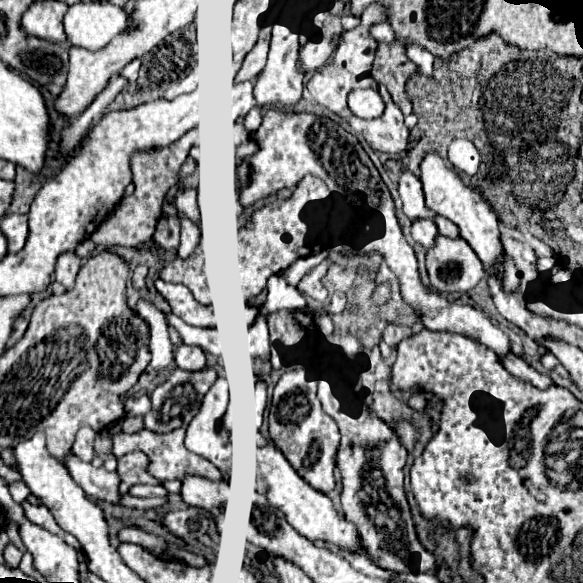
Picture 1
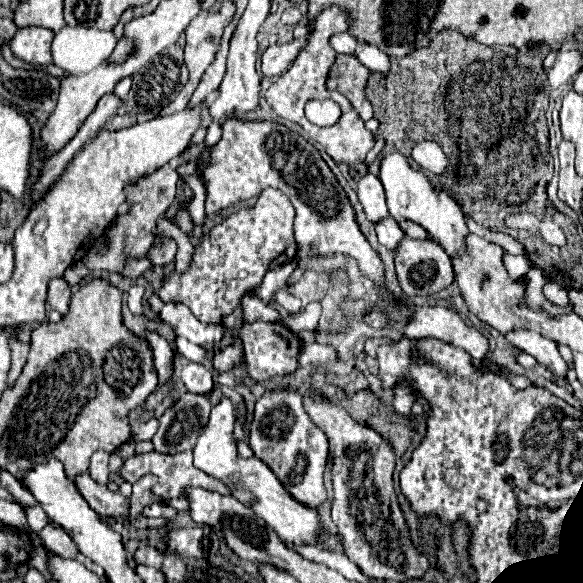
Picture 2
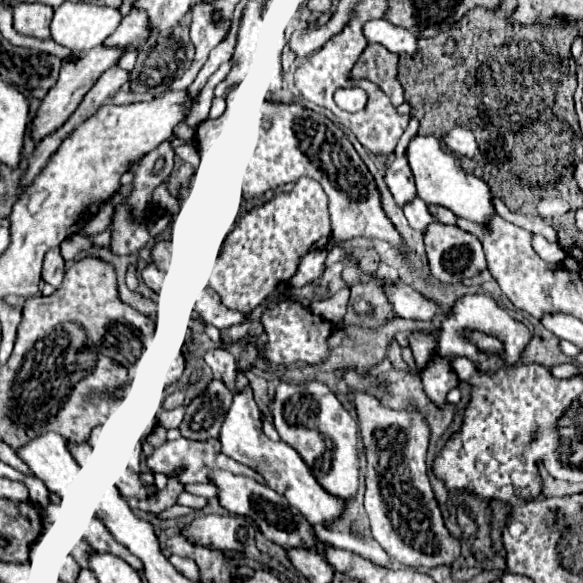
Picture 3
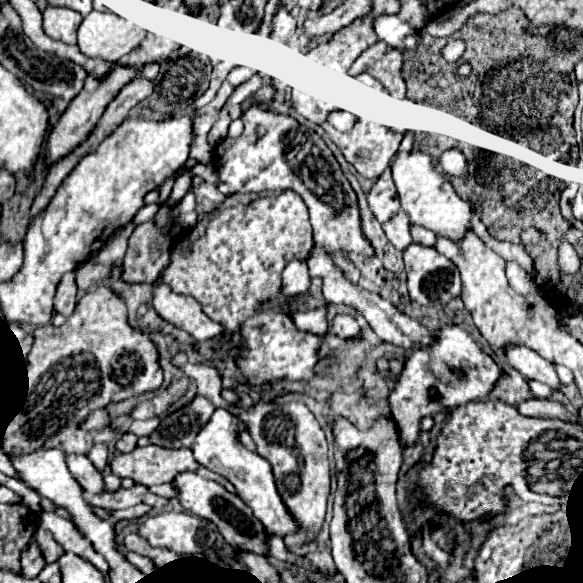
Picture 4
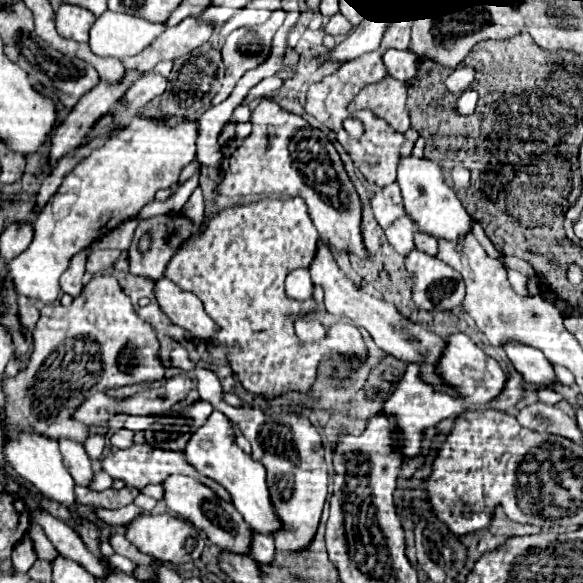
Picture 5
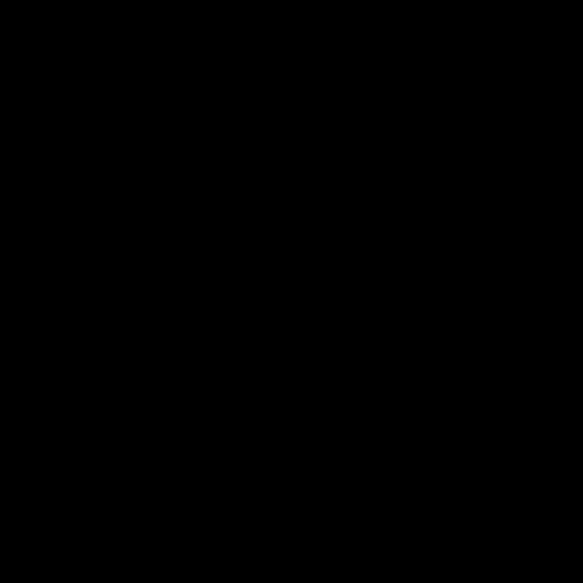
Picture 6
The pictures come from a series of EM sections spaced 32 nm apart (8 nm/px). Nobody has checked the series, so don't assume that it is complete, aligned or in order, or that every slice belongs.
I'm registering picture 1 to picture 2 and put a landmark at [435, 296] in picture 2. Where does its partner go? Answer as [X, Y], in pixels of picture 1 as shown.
[461, 294]

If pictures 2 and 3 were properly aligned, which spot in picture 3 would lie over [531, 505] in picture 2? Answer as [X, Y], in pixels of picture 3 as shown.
[561, 487]

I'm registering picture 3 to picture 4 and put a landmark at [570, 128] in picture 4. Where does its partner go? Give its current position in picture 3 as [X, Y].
[573, 112]

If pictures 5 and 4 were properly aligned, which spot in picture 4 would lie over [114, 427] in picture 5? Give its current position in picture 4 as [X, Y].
[117, 434]

